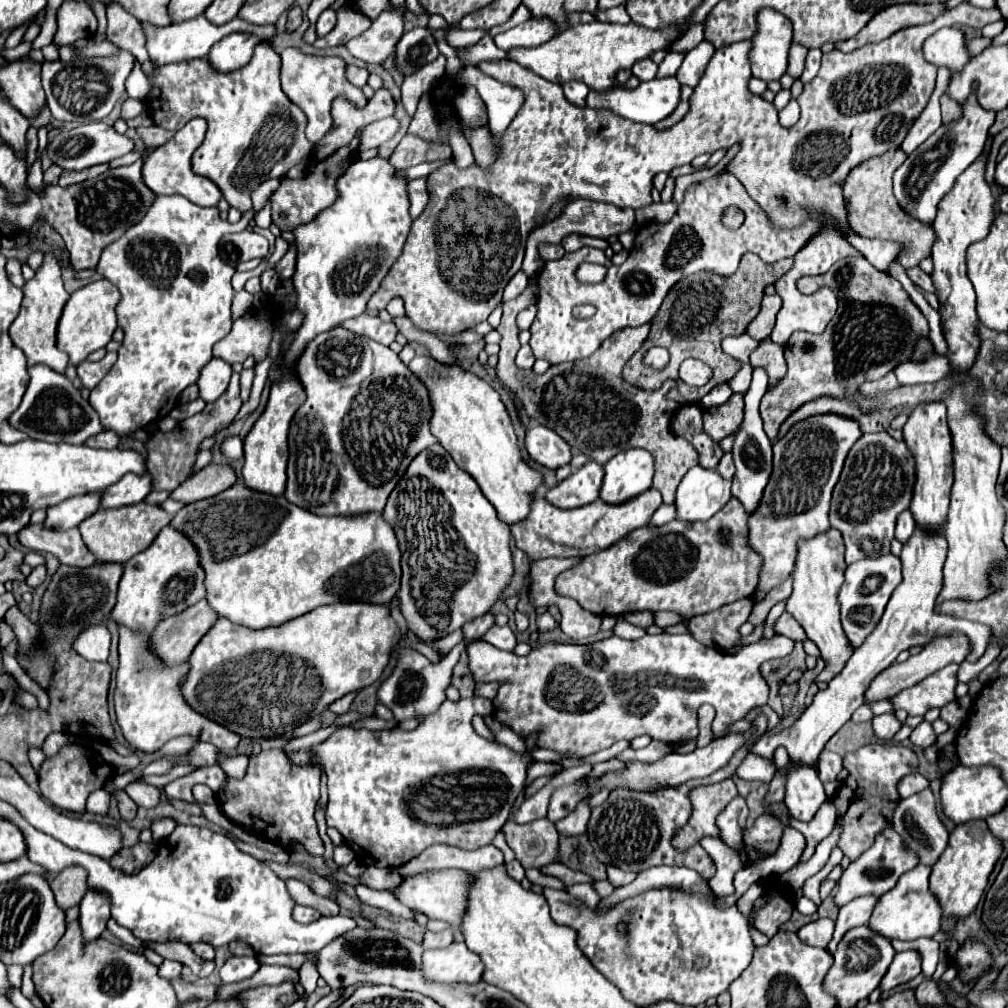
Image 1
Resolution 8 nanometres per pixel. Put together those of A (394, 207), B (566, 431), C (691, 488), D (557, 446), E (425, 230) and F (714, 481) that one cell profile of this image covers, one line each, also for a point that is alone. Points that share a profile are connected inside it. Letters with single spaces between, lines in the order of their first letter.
A
B
C F
D
E

